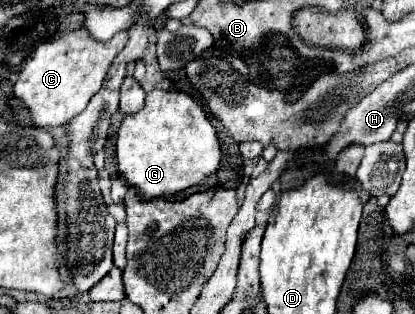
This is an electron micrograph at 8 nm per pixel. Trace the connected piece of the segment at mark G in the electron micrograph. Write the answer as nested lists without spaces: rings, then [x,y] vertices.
[[[151,90],[147,92],[145,106],[135,114],[127,114],[121,122],[115,142],[115,158],[119,174],[127,180],[127,184],[133,186],[143,200],[153,200],[181,192],[195,186],[205,176],[215,174],[221,162],[221,146],[205,110],[189,94],[179,90]]]

